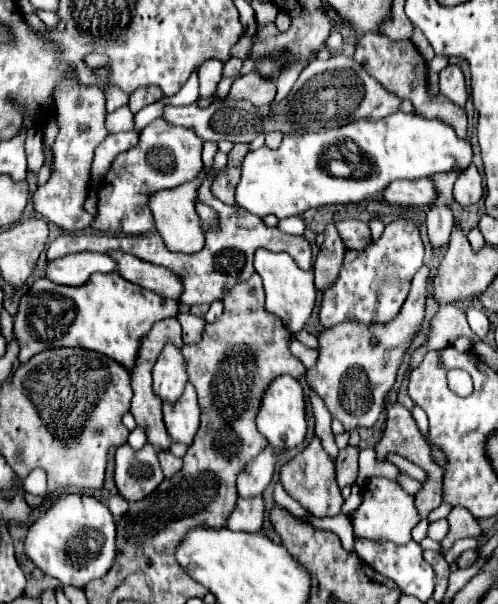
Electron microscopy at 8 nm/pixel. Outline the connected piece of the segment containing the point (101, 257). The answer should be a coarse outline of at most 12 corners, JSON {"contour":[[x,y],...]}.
{"contour":[[75,253],[49,261],[47,279],[67,287],[93,273],[117,271],[107,253]]}

